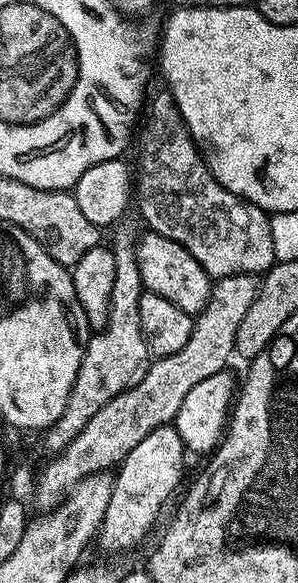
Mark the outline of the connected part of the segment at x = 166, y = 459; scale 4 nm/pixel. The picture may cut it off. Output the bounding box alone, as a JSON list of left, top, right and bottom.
[99,424,187,554]

